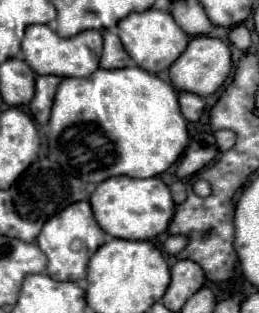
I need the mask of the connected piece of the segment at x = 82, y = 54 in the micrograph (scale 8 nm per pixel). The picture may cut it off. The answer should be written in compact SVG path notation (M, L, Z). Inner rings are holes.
M31 26L27 28L21 52L25 62L37 74L55 74L55 76L89 76L99 68L99 56L103 48L103 38L99 30L85 30L73 38L57 36L49 26Z

